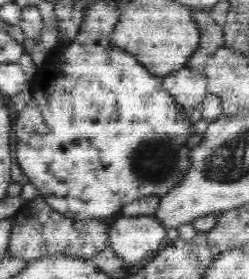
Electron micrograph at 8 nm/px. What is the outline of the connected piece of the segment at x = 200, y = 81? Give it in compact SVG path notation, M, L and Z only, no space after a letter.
M187 67L164 76L162 84L179 109L188 114L200 109L204 96L208 94L207 78Z

